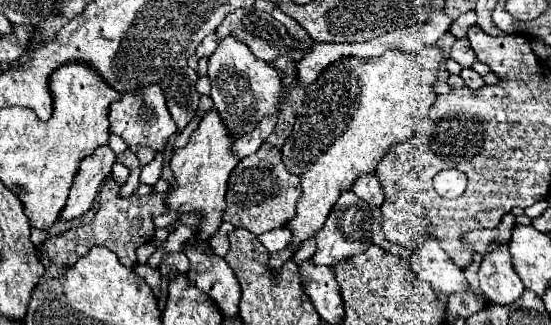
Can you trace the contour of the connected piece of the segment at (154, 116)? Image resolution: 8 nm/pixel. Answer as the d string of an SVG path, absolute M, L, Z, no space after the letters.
M159 83L145 85L143 89L135 89L135 93L123 93L123 97L109 107L109 123L111 123L109 127L111 133L127 141L129 147L143 145L155 151L161 151L165 141L177 131L177 125L167 111L167 103L165 103L163 89Z

